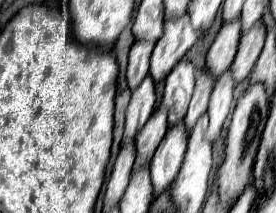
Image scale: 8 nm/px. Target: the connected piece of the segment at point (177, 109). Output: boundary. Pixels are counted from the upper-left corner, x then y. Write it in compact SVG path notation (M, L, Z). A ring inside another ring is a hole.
M182 59L182 63L178 63L178 67L174 67L174 71L168 75L160 107L168 111L170 127L184 119L194 91L194 81L196 81L196 69L188 59Z

